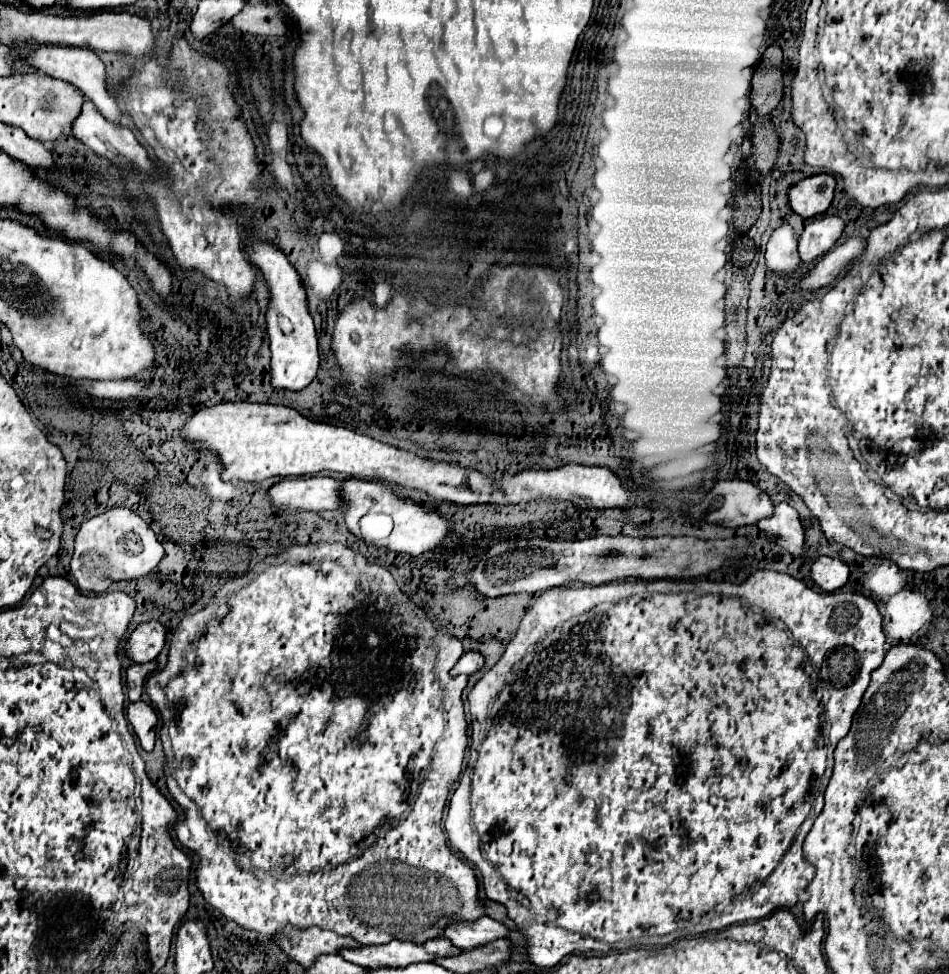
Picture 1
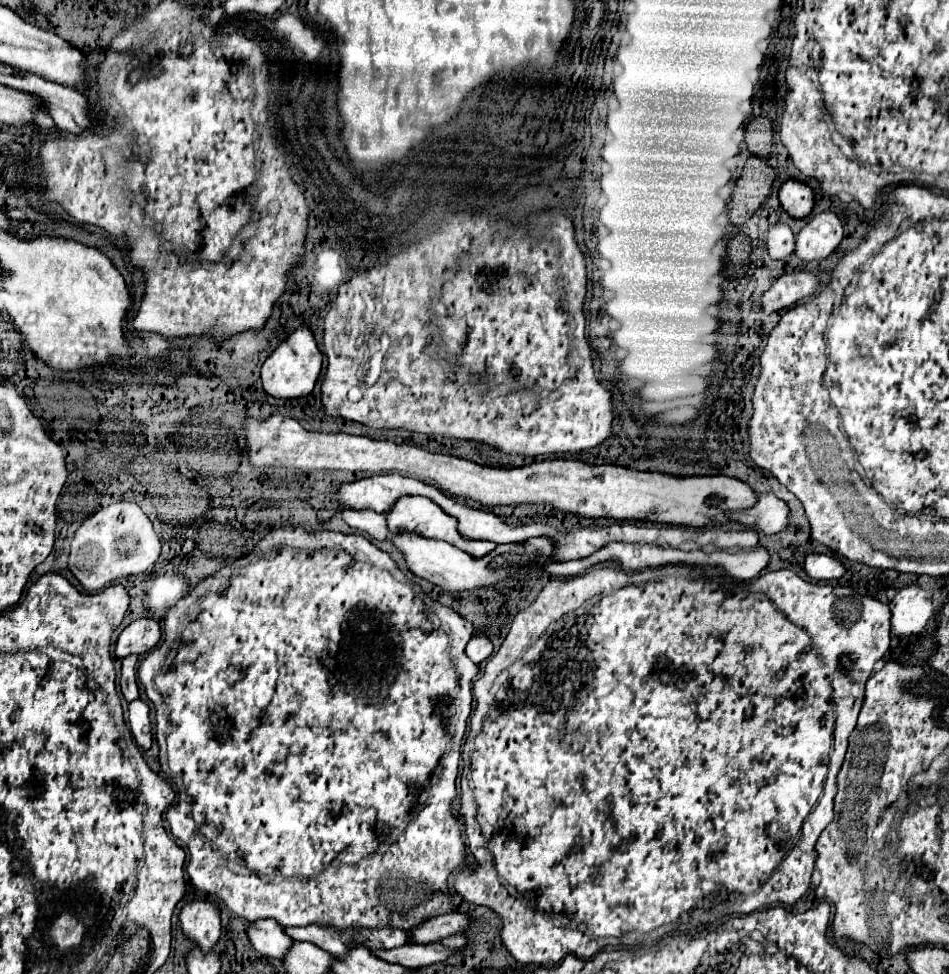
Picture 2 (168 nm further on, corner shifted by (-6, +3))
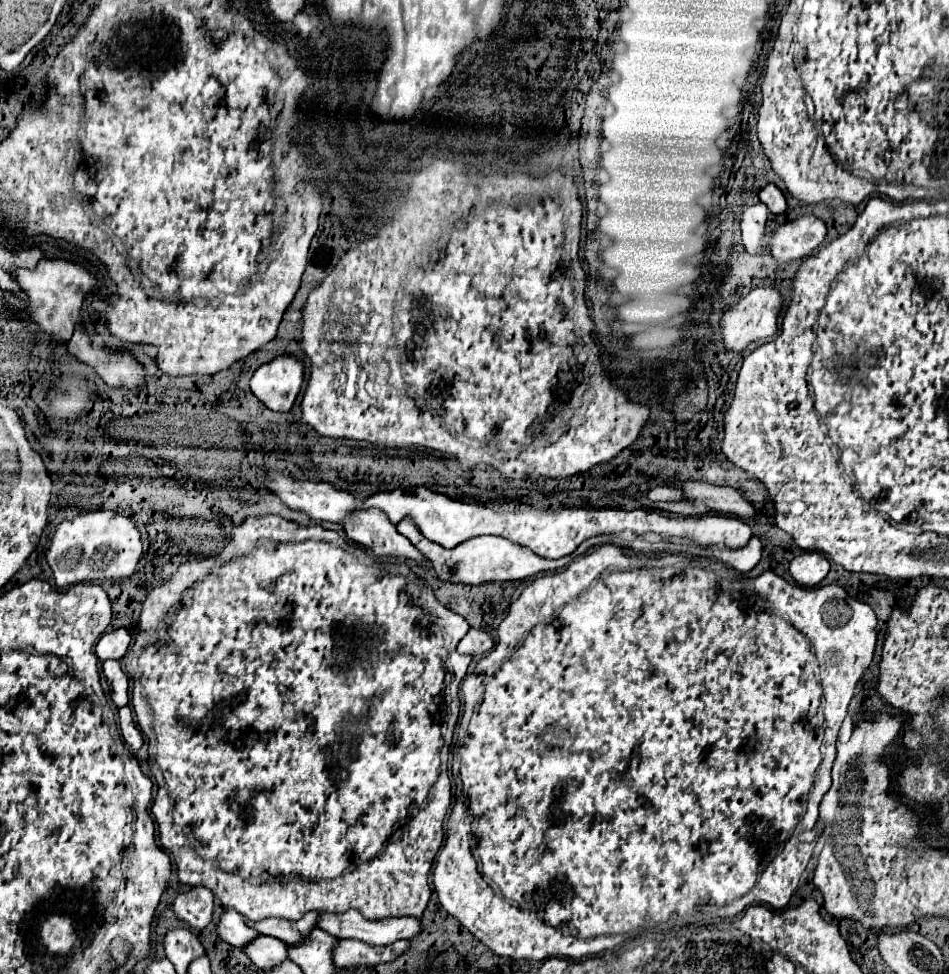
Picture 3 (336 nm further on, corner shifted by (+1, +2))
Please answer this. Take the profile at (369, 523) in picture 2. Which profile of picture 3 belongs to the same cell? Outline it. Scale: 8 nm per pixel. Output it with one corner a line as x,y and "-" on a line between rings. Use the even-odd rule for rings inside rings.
268,473
266,475
266,487
274,493
278,493
278,497
292,509
298,509
302,513
306,513
308,517
312,517
314,521
332,521
332,523
344,523
344,519
348,515
352,515
358,509
358,497
332,487
330,483
312,483
312,481
296,481
292,477
284,477
280,473

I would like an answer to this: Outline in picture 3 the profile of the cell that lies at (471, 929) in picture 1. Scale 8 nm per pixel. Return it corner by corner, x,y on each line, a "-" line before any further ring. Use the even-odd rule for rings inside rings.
356,911
342,915
320,913
320,929
338,939
358,939
370,945
392,945
398,939
412,939
422,933
418,917
400,917
384,921
368,921

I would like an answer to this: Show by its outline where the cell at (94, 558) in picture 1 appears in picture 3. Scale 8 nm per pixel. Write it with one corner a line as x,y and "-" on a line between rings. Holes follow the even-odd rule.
98,509
82,513
72,521
62,521
52,537
52,545
46,557
52,567
56,585
60,589
68,589
76,583
130,577
136,571
142,555
142,537
134,519
118,511

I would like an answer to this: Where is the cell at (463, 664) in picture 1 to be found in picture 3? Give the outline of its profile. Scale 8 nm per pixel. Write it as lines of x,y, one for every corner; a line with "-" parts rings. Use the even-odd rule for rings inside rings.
470,629
458,643
458,653
464,653
464,655
472,655
472,657
478,657
478,655
484,655
492,649
492,637
480,629

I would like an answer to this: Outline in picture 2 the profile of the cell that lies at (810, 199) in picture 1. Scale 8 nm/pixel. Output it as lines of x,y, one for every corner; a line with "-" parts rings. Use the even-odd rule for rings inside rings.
787,180
779,188
779,202
781,208
791,216
791,218
805,218
813,210
813,190
797,180

